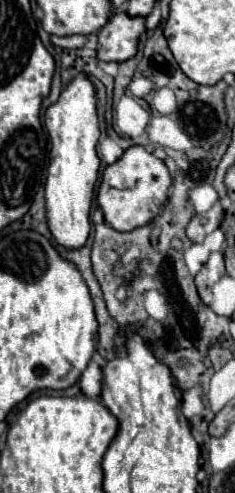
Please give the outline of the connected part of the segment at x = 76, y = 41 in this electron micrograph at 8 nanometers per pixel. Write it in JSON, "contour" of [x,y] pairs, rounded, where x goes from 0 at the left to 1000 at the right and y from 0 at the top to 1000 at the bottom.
{"contour":[[[294,71],[294,75],[217,75],[226,91],[243,95],[268,95],[268,99],[336,99],[336,95],[362,95],[370,87],[370,75],[362,71]]]}

